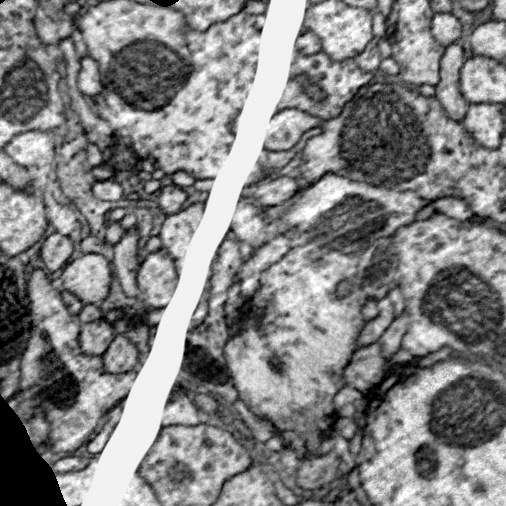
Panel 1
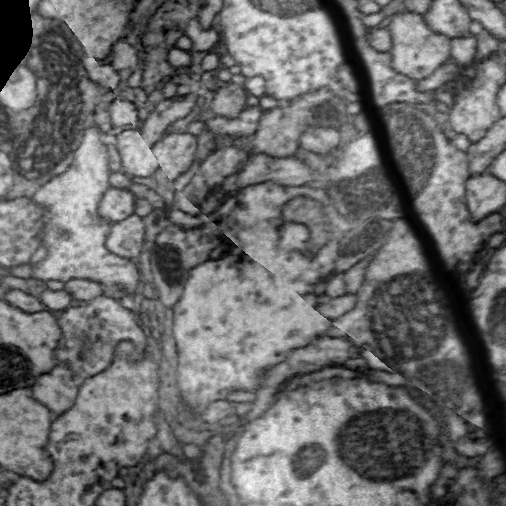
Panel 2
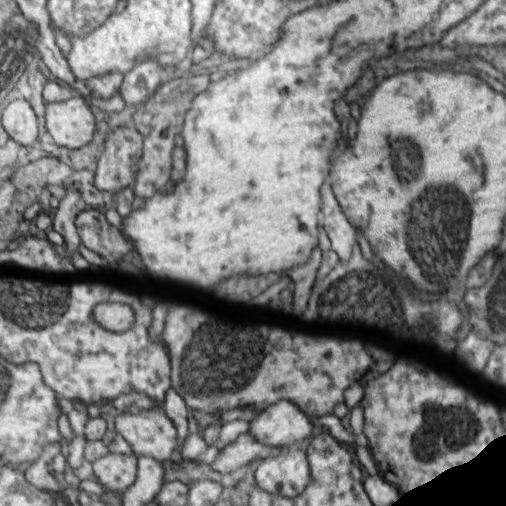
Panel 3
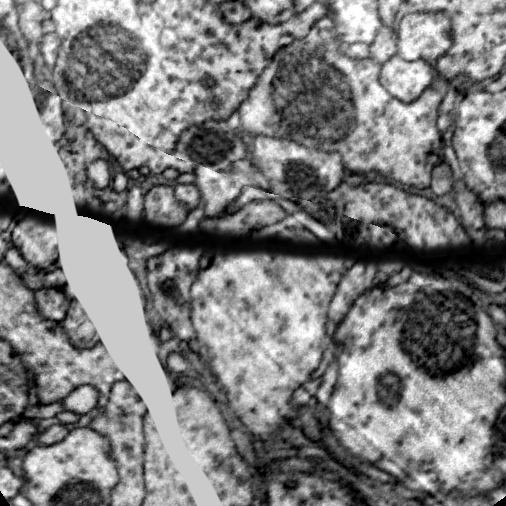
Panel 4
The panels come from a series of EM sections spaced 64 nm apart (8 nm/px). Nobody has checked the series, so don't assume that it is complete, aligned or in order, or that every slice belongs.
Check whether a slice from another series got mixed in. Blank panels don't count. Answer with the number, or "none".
none

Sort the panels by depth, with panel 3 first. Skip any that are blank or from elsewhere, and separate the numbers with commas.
3, 4, 2, 1

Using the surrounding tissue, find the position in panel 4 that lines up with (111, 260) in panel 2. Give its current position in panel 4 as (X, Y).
(83, 353)

